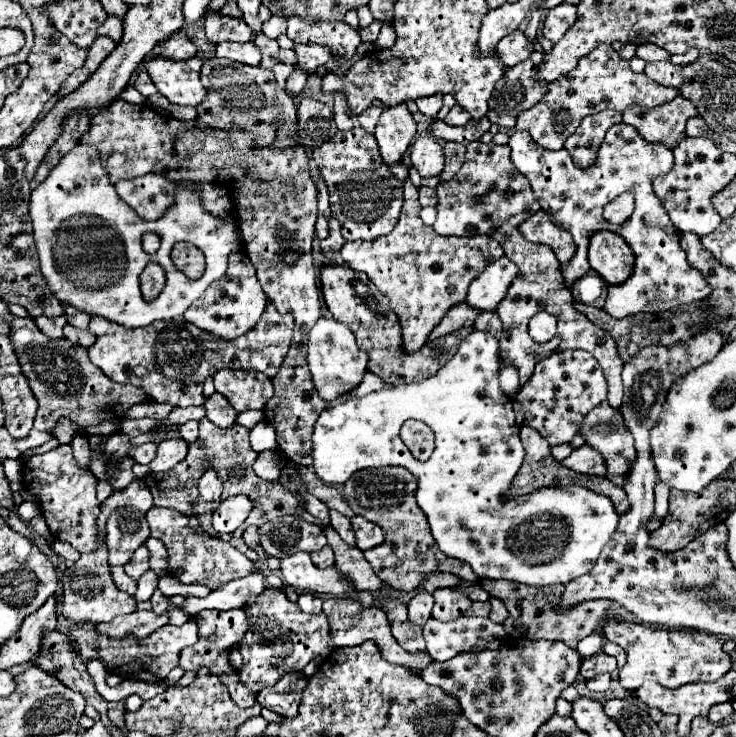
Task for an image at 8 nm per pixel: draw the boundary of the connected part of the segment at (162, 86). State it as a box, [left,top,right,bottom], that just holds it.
[145,56,205,106]

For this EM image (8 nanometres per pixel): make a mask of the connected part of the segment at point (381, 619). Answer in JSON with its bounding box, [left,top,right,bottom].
[323,598,431,670]

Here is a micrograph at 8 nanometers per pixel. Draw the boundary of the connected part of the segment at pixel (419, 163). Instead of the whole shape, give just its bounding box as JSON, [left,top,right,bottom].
[409,138,443,178]

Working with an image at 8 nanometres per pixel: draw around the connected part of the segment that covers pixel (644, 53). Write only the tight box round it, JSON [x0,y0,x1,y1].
[637,42,671,62]

